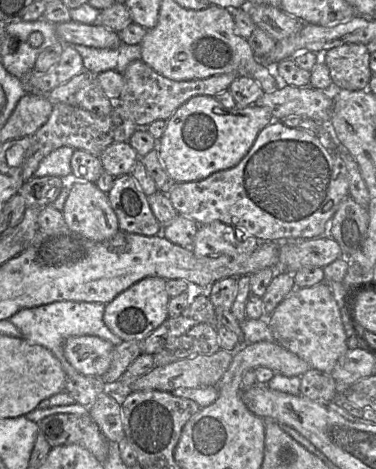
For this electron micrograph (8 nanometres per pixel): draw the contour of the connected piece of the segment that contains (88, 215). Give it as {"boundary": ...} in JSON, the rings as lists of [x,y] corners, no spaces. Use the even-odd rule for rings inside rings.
{"boundary":[[[93,182],[73,184],[62,213],[70,230],[97,242],[111,239],[120,230],[108,195]]]}

